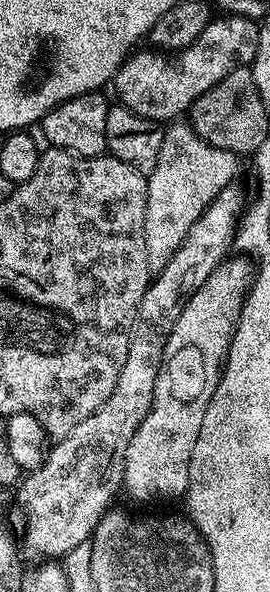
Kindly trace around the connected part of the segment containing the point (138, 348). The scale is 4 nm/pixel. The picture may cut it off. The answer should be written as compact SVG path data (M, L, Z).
M231 186L220 190L220 194L216 194L216 198L204 210L204 214L200 214L200 218L196 218L196 222L192 222L192 230L188 230L188 234L184 238L184 242L180 242L180 246L172 254L172 258L168 263L160 269L150 281L150 287L147 288L144 298L138 307L138 319L134 325L134 331L130 334L130 345L128 346L128 358L124 358L124 366L120 366L120 378L116 378L116 386L112 390L112 394L108 398L108 402L104 402L104 406L100 406L100 410L96 410L96 414L92 414L88 418L84 418L84 422L80 422L80 426L76 426L76 430L72 430L72 434L65 436L63 440L57 441L53 446L54 449L45 453L42 464L38 468L27 471L23 475L20 483L17 485L18 500L22 503L22 512L26 515L26 533L20 536L20 544L24 549L24 556L30 562L54 562L59 558L69 554L72 550L76 550L76 546L87 543L94 534L94 527L100 522L100 518L111 507L110 499L122 488L122 475L124 474L124 454L128 450L128 442L132 442L132 434L136 434L136 430L140 426L140 422L144 422L144 418L148 418L148 410L152 406L152 394L156 390L156 374L160 370L160 362L164 354L164 345L170 333L170 328L176 322L176 318L180 318L180 310L184 310L186 299L196 291L198 287L208 278L208 274L212 274L212 270L216 270L216 266L227 259L228 253L231 251L234 241L234 234L237 231L237 222L240 218L244 199L237 192L237 187Z

